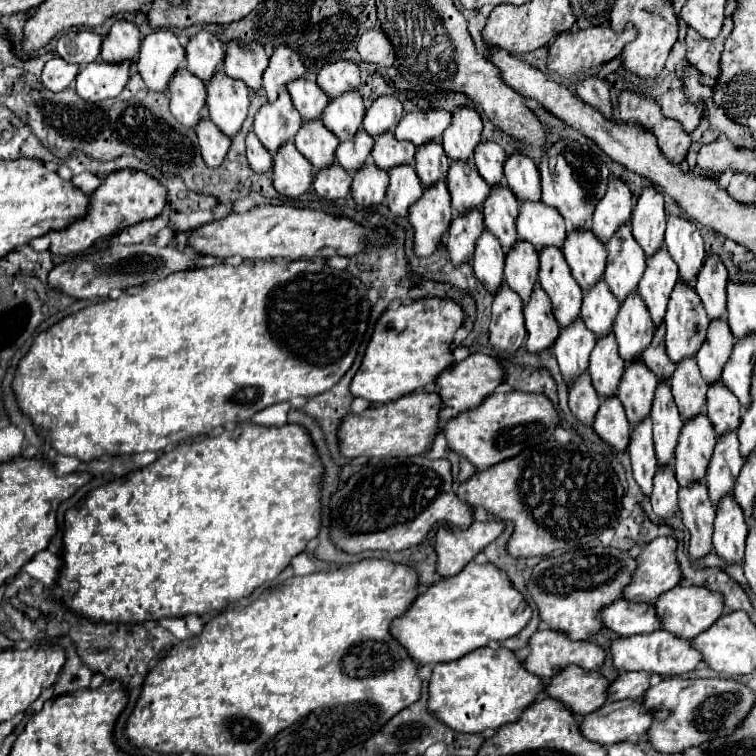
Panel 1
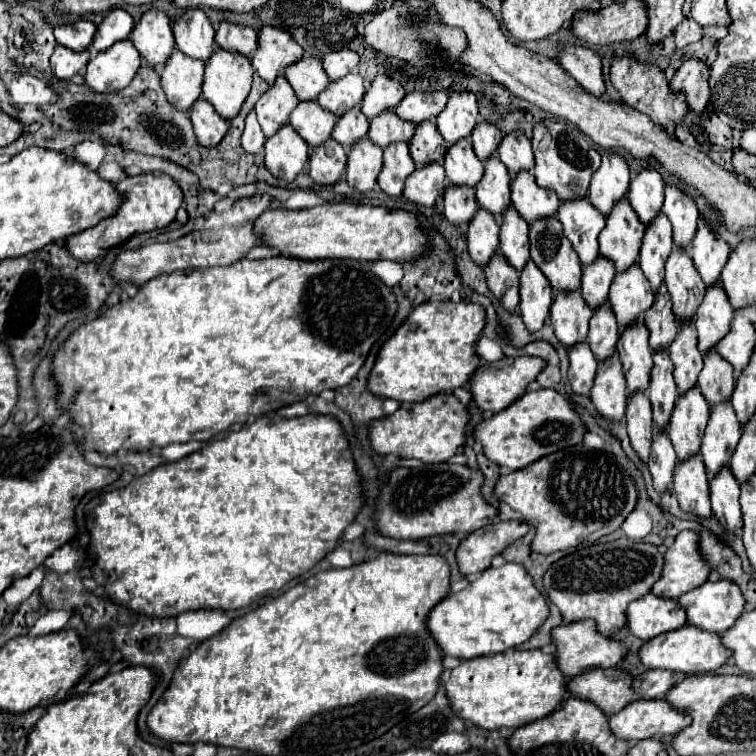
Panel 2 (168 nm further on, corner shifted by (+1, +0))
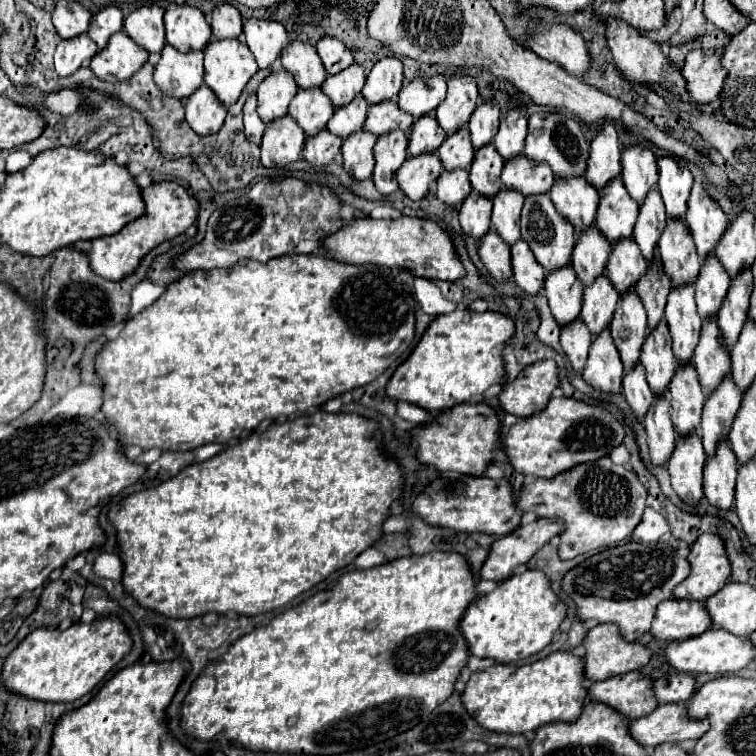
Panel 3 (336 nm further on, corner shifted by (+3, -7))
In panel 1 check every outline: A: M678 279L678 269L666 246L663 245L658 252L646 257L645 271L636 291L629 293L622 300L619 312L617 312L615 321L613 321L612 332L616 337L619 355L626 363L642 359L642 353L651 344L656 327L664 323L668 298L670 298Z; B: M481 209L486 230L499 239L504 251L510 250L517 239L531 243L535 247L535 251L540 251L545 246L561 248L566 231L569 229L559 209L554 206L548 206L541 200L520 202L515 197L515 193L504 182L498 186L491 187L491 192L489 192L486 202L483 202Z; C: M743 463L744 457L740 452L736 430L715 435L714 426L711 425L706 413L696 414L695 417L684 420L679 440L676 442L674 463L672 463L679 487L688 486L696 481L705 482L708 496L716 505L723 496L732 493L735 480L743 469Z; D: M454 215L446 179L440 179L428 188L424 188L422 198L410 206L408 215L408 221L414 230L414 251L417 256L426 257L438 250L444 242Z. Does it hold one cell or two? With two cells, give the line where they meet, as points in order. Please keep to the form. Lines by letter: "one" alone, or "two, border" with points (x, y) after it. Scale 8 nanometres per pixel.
A: two, border (635, 291), (644, 302), (656, 326)
B: two, border (520, 202), (514, 222), (518, 238)
C: two, border (718, 435), (710, 459), (707, 462), (706, 471), (703, 474), (705, 481)
D: one

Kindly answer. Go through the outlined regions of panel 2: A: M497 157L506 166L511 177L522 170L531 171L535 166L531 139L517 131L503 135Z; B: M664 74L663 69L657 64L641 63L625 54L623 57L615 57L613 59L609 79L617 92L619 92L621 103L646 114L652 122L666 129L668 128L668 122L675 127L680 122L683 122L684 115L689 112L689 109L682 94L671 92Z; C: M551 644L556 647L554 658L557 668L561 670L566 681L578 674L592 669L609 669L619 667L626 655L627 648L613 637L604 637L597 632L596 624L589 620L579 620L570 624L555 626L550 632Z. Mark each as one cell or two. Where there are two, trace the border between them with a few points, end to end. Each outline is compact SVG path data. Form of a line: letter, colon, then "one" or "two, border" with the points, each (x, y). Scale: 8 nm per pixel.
A: one
B: one
C: one

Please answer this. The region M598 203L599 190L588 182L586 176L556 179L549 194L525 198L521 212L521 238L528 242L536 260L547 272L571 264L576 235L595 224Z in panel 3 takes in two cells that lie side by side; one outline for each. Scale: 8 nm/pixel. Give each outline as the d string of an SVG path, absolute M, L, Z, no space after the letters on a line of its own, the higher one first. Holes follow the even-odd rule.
M586 176L556 179L549 192L557 212L561 213L578 234L595 224L599 190Z
M541 193L539 196L525 198L521 212L521 238L528 242L536 260L547 272L555 272L555 269L571 264L576 235L577 233L573 229L573 225L569 224L569 220L557 212L549 194Z

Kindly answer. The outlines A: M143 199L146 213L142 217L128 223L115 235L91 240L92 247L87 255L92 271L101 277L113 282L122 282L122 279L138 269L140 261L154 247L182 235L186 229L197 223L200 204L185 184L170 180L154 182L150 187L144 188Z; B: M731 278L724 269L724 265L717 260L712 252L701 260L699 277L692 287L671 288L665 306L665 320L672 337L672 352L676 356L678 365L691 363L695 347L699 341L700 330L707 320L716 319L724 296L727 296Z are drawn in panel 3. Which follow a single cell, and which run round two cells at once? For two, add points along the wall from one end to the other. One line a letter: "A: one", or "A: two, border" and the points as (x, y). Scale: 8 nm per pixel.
A: one
B: two, border (692, 286), (694, 289), (696, 311), (705, 321)

